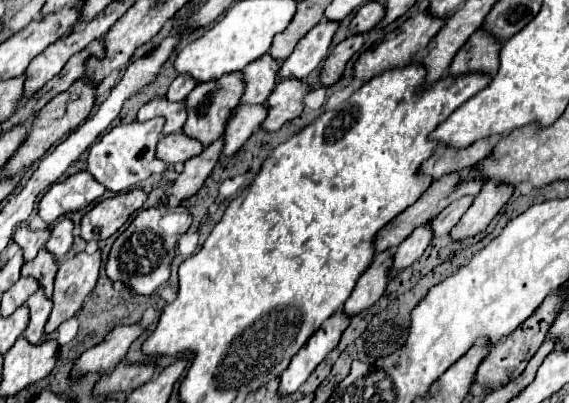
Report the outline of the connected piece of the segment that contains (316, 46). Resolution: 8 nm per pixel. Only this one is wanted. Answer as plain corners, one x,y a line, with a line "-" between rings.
319,22
315,28
311,28
295,46
293,54
281,62
277,76
283,78
305,78
311,70
315,70
327,54
327,48
333,40
333,34
337,30
339,22

